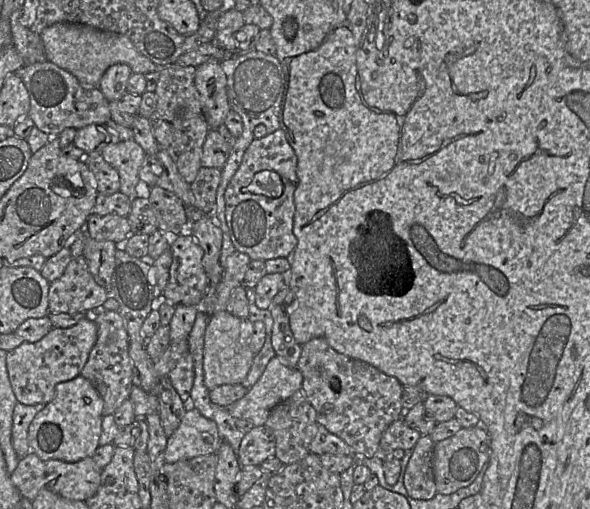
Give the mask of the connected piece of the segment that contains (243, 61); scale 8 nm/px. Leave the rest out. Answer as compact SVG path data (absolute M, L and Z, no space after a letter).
M256 50L250 52L233 52L220 62L227 77L227 96L231 110L238 113L243 121L243 132L236 138L231 153L221 169L221 181L217 188L217 196L224 195L233 175L241 164L243 155L254 137L254 129L263 124L267 134L280 129L281 110L286 97L286 75L284 66L275 55L267 55Z

